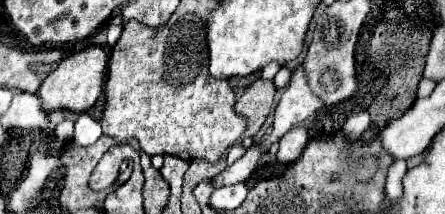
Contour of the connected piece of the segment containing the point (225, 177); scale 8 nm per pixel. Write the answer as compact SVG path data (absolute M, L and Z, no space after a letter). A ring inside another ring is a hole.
M258 146L248 148L248 152L240 160L236 160L232 166L228 166L226 170L222 170L218 176L214 176L210 180L212 186L220 188L220 186L230 186L230 184L238 184L238 182L248 180L260 158L262 158L262 152Z

